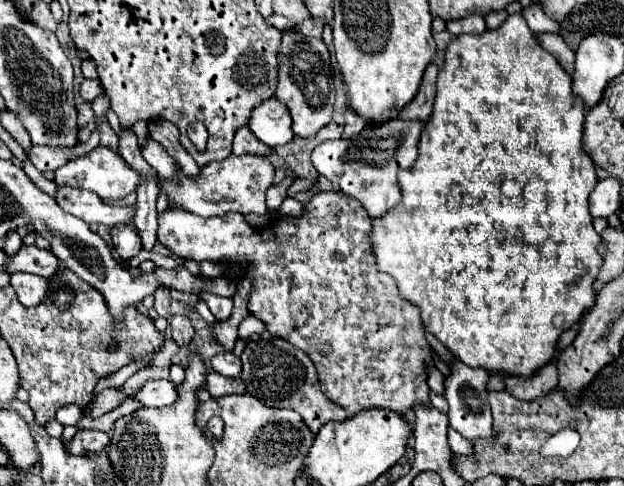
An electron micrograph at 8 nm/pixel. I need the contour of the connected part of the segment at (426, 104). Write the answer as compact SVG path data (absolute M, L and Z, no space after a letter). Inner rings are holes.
M432 62L422 78L420 92L416 98L398 114L398 118L418 118L418 120L428 120L432 114L434 98L436 98L436 76L438 76L438 66Z

